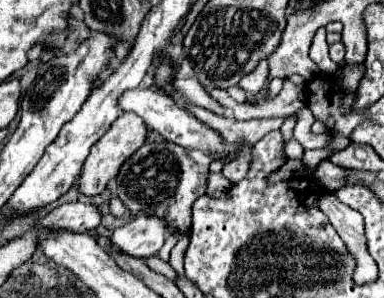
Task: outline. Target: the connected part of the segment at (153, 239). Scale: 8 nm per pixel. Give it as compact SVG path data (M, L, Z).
M139 215L137 219L131 219L123 227L119 227L109 239L115 251L147 259L159 253L165 243L165 233L165 219Z

